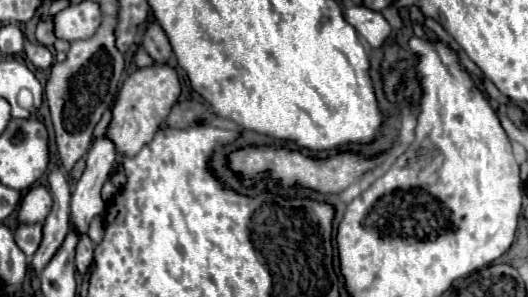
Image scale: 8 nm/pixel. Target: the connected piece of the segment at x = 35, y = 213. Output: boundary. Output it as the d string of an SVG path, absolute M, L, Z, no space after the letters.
M34 187L30 189L20 205L18 219L24 223L40 223L48 217L52 209L52 195L46 187Z

